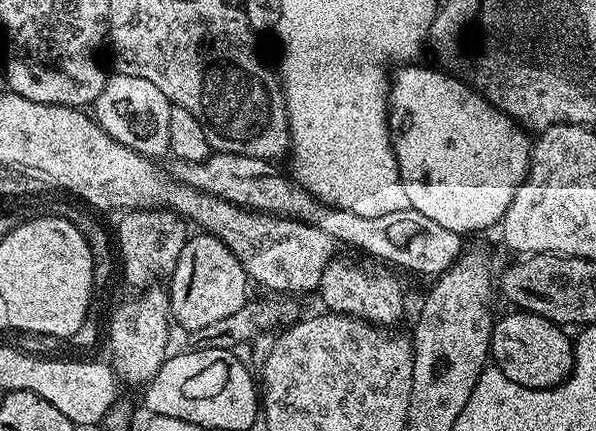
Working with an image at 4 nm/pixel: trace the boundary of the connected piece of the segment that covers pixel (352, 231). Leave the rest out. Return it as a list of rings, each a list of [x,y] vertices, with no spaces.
[[[213,152],[201,162],[172,158],[169,163],[166,169],[175,182],[218,196],[235,206],[243,206],[245,210],[275,214],[281,218],[295,218],[298,222],[317,226],[322,228],[322,232],[330,232],[337,243],[344,245],[345,242],[372,258],[381,258],[384,261],[381,263],[389,267],[401,266],[412,274],[445,274],[466,249],[465,239],[461,235],[442,228],[442,224],[430,220],[430,216],[422,216],[422,212],[411,208],[402,212],[386,212],[386,216],[358,216],[319,202],[285,171],[284,175],[276,167],[279,165],[266,158]]]

